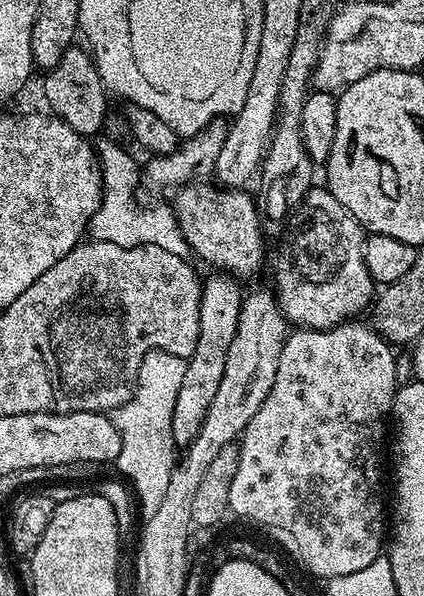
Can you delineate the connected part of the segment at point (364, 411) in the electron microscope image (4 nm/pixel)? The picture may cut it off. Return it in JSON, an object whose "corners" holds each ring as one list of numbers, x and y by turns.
{"corners":[[348,320,341,326,331,330,305,330,295,328,288,333,285,344,281,348,281,364,277,364,277,380,273,380,273,388,261,404,257,416,249,420,246,430,241,435,239,447,239,467,237,476,233,476,233,485,229,488,230,513,244,518,247,522,256,522,259,526,272,526,275,530,284,530,295,541,299,549,299,558,303,566,315,578,330,580,337,576,349,576,349,572,357,572,373,564,385,550,385,531,389,526,389,514,383,511,383,437,389,430,389,415,395,405,395,354,392,343,387,342,375,331,374,325,367,326,363,320]]}

